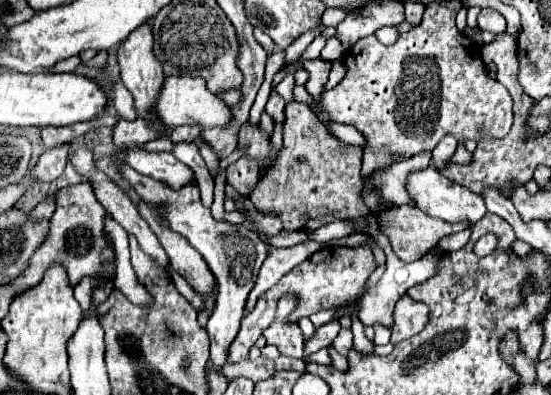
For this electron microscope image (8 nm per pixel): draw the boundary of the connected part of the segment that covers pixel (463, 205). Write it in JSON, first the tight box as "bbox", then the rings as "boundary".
{"bbox":[406,166,488,222],"boundary":[[[434,166],[410,172],[408,178],[406,178],[406,190],[408,190],[412,202],[416,204],[416,208],[420,208],[424,214],[428,214],[432,218],[440,218],[440,220],[446,220],[446,222],[480,220],[488,212],[486,206],[484,206],[484,200],[480,196],[476,196],[468,188],[448,180]]]}

